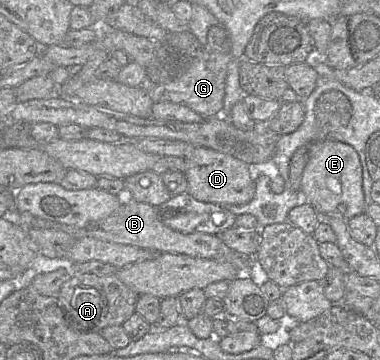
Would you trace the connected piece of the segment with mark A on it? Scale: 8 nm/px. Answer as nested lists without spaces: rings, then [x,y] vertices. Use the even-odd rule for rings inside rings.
[[[114,273],[73,275],[63,284],[56,298],[72,329],[79,333],[100,333],[108,326],[124,324],[135,313],[138,297],[139,295],[120,281]],[[81,287],[89,289],[84,291]]]

